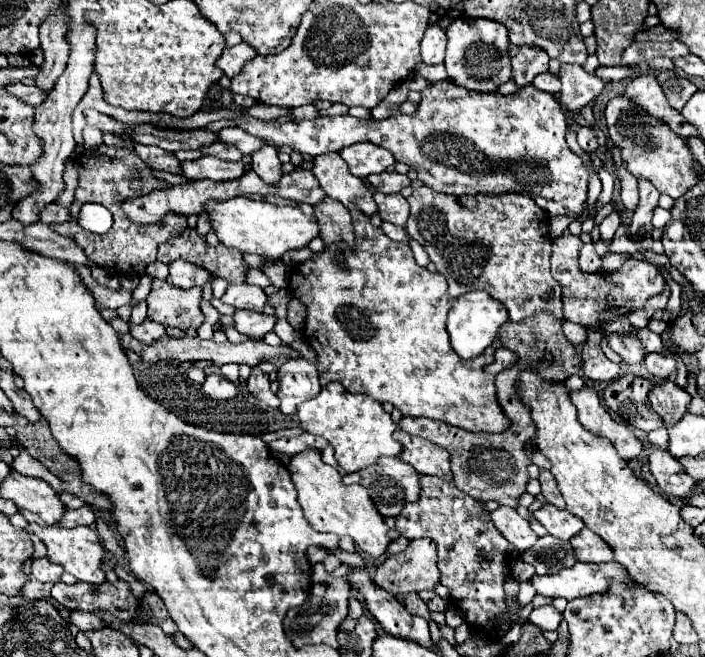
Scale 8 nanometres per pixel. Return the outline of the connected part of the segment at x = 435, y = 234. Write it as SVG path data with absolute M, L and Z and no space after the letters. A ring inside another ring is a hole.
M420 187L414 189L408 203L412 211L406 231L426 249L430 261L448 279L452 299L482 289L506 305L514 323L542 311L552 313L558 321L564 319L560 285L550 275L552 239L548 237L548 217L530 197L516 193L502 197L450 197Z

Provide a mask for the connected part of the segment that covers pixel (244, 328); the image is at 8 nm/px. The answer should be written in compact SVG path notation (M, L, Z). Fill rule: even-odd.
M236 310L233 314L234 327L250 337L264 337L270 333L278 321L276 315L266 315L266 313L256 313L249 310Z

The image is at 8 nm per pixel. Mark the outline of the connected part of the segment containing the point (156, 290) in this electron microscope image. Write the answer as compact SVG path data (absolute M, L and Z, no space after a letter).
M154 279L152 293L148 295L148 319L162 325L176 327L180 331L198 329L204 323L204 313L200 311L202 287L178 289L166 281Z

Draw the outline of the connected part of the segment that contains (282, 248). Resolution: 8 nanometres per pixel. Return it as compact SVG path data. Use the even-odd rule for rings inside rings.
M236 197L224 203L208 201L206 213L210 215L212 229L216 231L218 239L234 249L240 249L244 253L260 255L264 259L278 261L288 251L296 251L302 247L308 247L308 243L320 235L316 217L304 215L298 207L280 207L272 205L268 201L254 201L246 197Z

